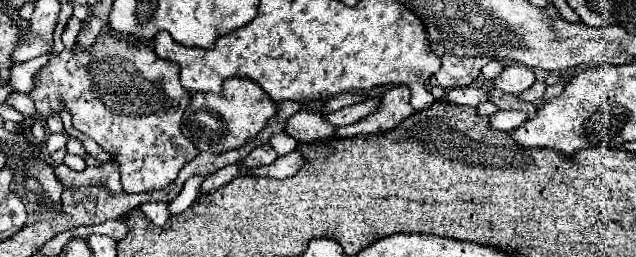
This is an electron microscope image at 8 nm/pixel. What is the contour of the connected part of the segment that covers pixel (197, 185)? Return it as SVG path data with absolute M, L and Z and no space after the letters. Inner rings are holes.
M190 178L190 180L184 184L182 192L168 204L170 214L180 214L180 212L184 212L184 210L196 200L196 196L198 196L198 192L200 192L204 180L206 180L206 178Z

